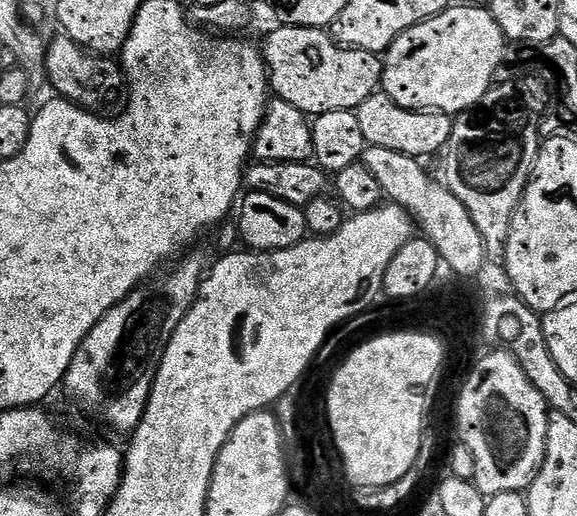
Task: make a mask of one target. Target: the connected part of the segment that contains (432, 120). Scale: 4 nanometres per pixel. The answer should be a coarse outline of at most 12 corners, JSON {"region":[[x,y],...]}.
{"region":[[384,93],[356,113],[368,146],[418,161],[444,152],[453,119]]}

